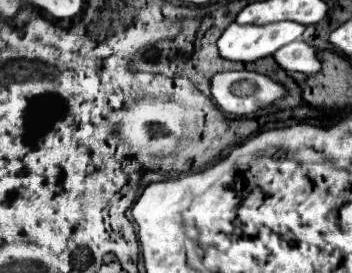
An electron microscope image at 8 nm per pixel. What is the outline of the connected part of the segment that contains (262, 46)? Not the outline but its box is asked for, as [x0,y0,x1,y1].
[218,21,306,61]

